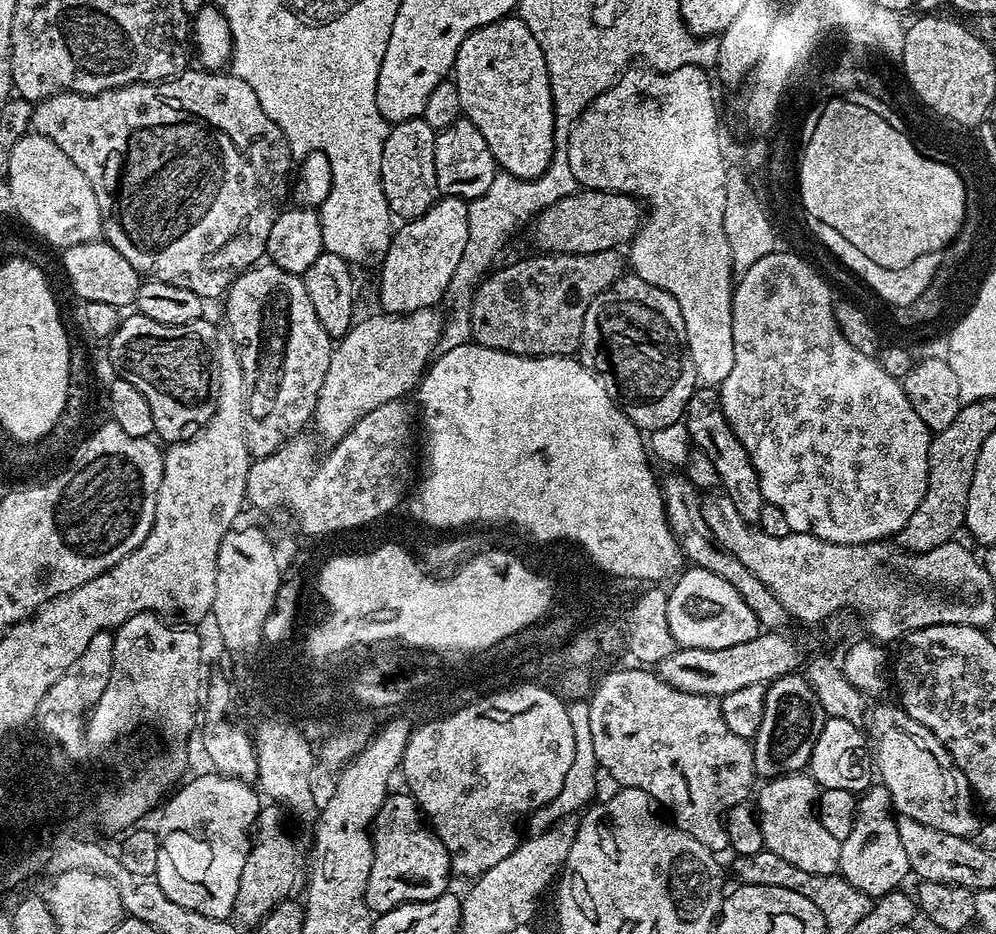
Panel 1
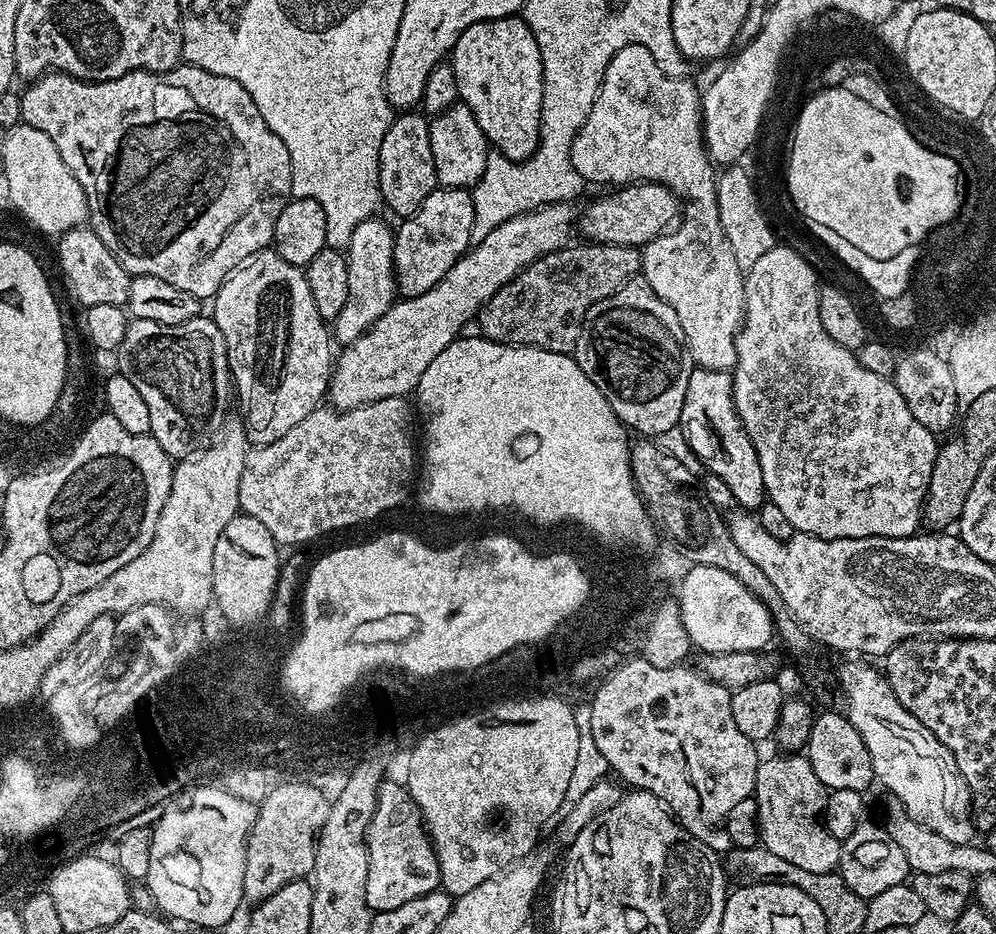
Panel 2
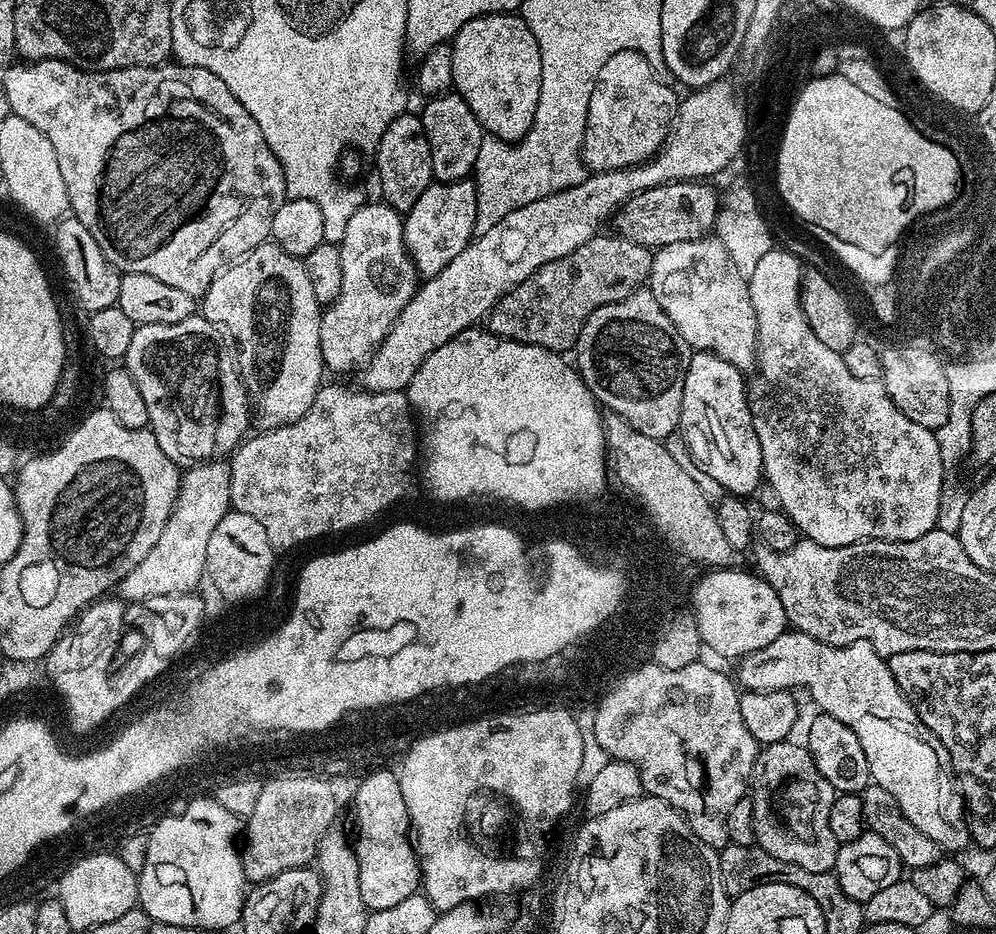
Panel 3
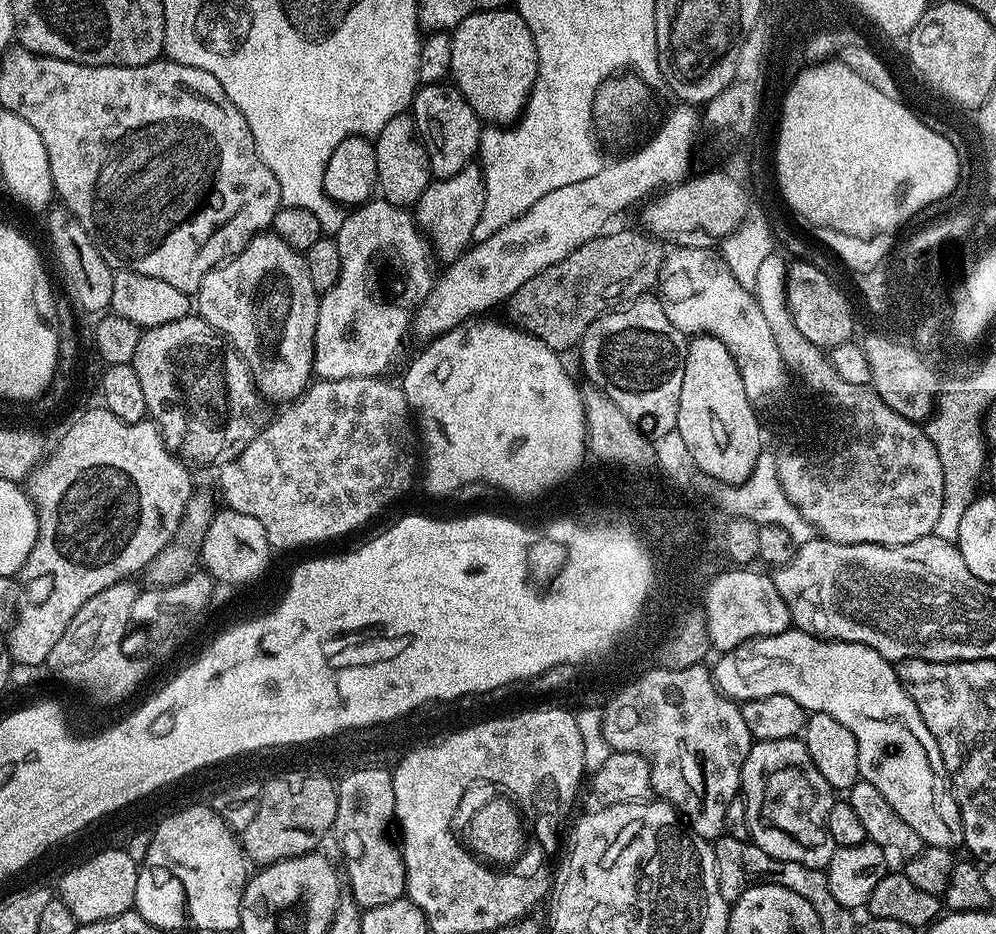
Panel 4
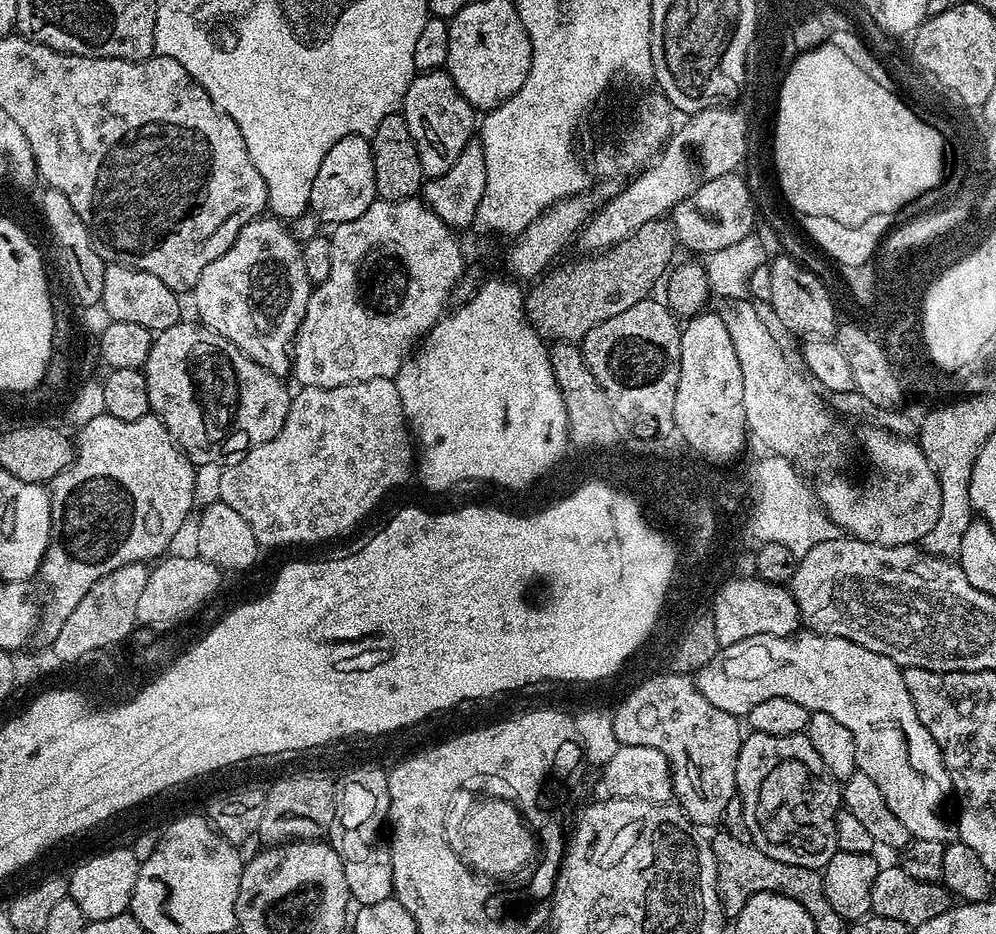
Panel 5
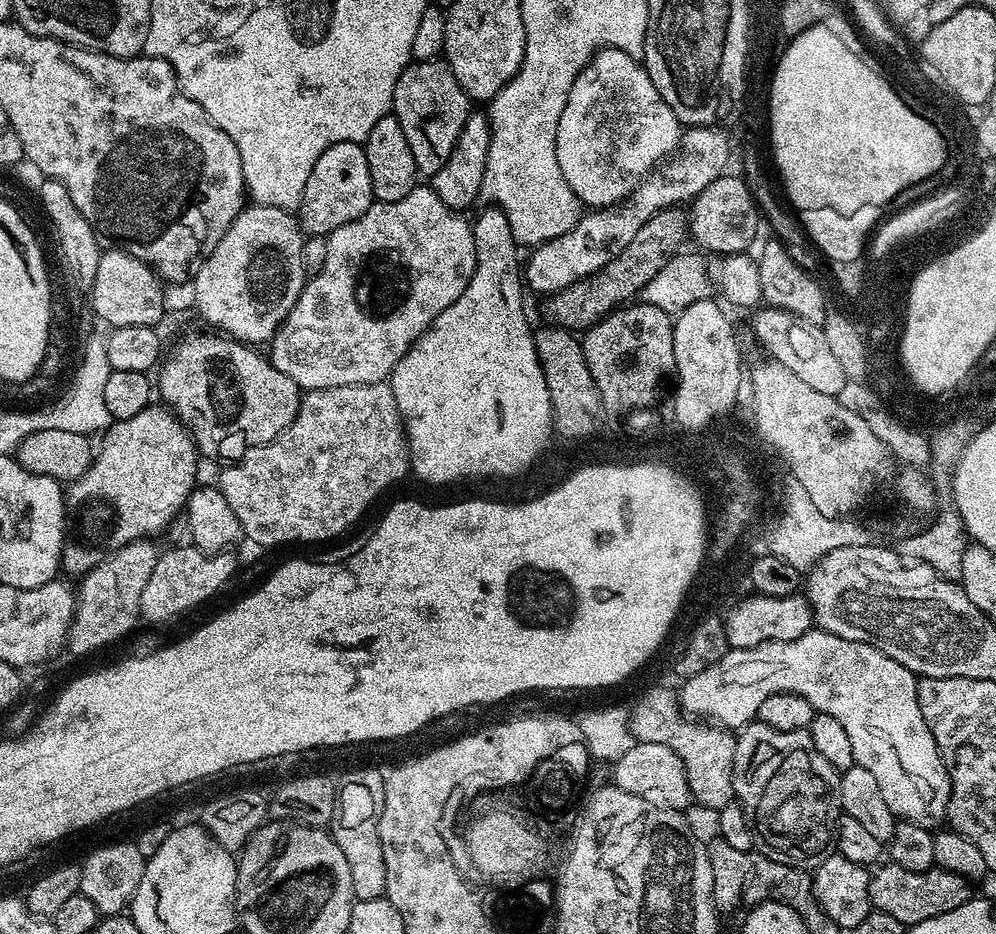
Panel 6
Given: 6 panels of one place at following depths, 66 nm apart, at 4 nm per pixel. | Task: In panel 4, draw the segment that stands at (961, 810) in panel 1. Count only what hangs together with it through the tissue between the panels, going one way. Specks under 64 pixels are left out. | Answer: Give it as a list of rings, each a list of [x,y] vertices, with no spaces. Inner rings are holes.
[[[795,626],[789,627],[782,634],[748,640],[742,646],[723,653],[719,659],[711,673],[716,688],[723,696],[743,702],[770,698],[770,694],[786,694],[794,698],[794,702],[798,702],[805,713],[821,712],[830,714],[830,718],[838,718],[838,722],[842,722],[842,726],[846,726],[858,742],[860,779],[868,780],[878,786],[878,790],[882,790],[882,798],[890,802],[894,814],[898,814],[902,822],[907,822],[929,848],[956,850],[963,845],[960,807],[956,801],[956,793],[952,791],[952,779],[942,762],[938,742],[934,742],[934,734],[926,730],[926,722],[922,722],[918,706],[914,706],[910,694],[906,694],[906,690],[898,682],[893,661],[882,658],[878,650],[865,644],[823,640],[820,636],[812,636]]]

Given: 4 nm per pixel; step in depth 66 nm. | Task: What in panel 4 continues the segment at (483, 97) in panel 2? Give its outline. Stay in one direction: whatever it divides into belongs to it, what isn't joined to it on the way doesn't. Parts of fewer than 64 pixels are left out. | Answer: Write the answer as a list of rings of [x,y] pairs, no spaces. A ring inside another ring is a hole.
[[[505,6],[502,8],[486,8],[474,14],[470,14],[457,28],[451,29],[452,49],[450,50],[450,73],[451,83],[459,90],[466,98],[466,102],[470,102],[470,106],[476,111],[476,115],[481,121],[487,122],[492,126],[508,126],[519,120],[521,112],[524,110],[524,103],[530,98],[532,87],[536,81],[538,74],[538,50],[534,50],[534,38],[530,34],[530,30],[526,26],[526,22],[522,22],[522,18],[511,7]]]

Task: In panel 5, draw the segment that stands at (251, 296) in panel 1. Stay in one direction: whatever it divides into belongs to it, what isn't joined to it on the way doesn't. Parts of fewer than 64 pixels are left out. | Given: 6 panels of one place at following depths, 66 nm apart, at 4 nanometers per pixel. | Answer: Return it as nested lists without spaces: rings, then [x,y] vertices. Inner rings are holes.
[[[265,214],[242,226],[234,246],[230,246],[230,250],[226,250],[222,258],[214,258],[214,262],[210,262],[206,270],[202,270],[202,278],[198,278],[194,289],[196,312],[200,315],[197,317],[202,323],[234,342],[234,346],[238,346],[250,359],[258,362],[258,366],[281,378],[289,375],[292,366],[292,341],[300,329],[314,287],[306,278],[306,266],[302,266],[301,247],[301,241],[292,237],[285,221]]]

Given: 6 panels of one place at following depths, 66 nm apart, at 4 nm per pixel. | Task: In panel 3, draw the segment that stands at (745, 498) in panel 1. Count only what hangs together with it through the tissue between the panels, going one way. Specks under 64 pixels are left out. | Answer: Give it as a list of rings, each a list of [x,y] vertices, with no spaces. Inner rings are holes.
[[[693,351],[686,370],[686,382],[682,386],[682,410],[678,432],[696,465],[706,474],[710,474],[710,478],[714,478],[724,488],[725,493],[736,498],[748,498],[751,492],[762,484],[762,446],[758,446],[758,434],[754,434],[752,405],[746,391],[746,376],[730,362],[726,362],[726,358],[718,358],[718,354],[713,352]]]

